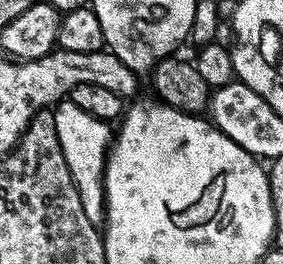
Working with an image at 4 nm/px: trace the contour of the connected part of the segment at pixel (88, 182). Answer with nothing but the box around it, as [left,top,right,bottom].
[53,101,111,224]

